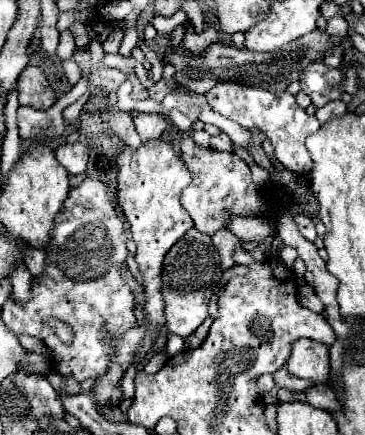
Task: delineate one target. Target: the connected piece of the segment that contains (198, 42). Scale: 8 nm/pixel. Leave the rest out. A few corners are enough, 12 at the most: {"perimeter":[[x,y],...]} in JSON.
{"perimeter":[[213,27],[195,33],[189,29],[183,45],[199,55],[207,45],[219,41]]}

